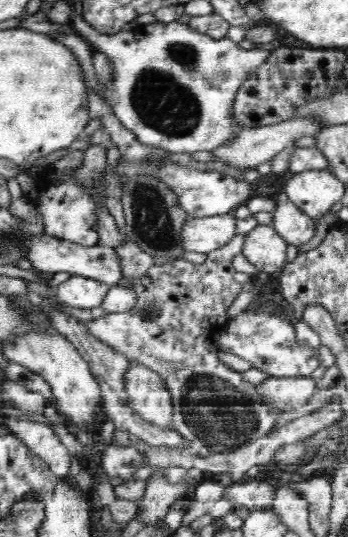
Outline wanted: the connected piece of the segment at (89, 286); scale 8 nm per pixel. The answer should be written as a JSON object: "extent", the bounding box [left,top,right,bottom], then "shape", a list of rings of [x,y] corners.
{"extent":[56,275,112,309],"shape":[[[72,275],[68,280],[57,286],[56,295],[61,304],[79,309],[101,307],[107,292],[112,287],[109,284]]]}

